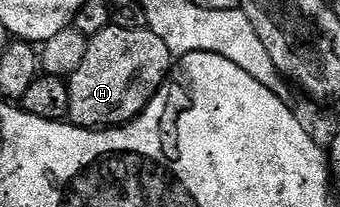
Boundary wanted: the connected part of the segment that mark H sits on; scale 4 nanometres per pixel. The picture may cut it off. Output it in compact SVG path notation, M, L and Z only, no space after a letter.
M112 23L99 30L99 34L89 37L87 55L83 57L79 70L68 77L71 94L68 123L77 128L98 130L129 123L170 79L174 63L175 57L167 50L163 38L147 26L124 28Z

